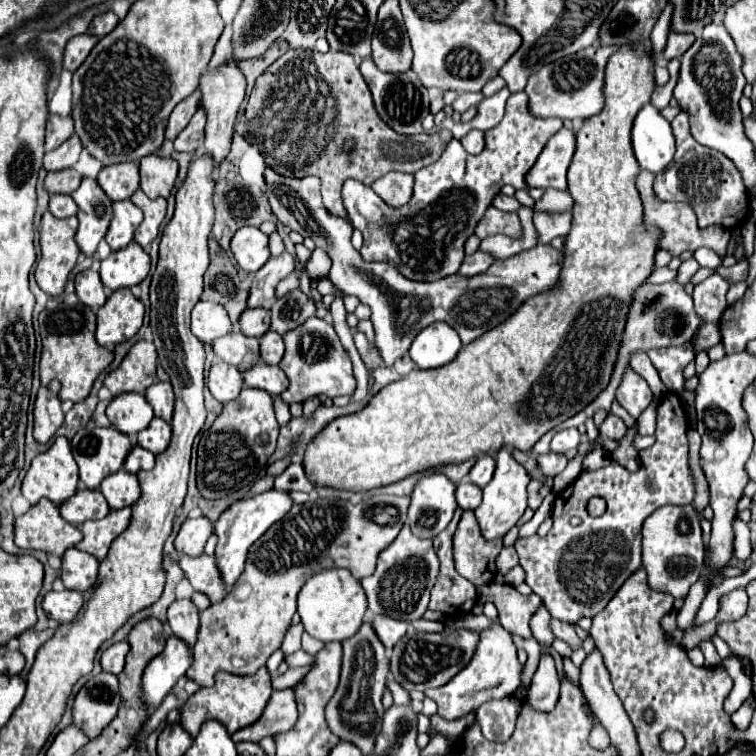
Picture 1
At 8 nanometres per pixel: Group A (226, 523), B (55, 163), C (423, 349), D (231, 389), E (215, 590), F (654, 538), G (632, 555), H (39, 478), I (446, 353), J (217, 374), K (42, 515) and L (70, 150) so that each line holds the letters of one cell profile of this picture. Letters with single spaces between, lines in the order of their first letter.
A
B L
C I
D J
E
F
G
H
K

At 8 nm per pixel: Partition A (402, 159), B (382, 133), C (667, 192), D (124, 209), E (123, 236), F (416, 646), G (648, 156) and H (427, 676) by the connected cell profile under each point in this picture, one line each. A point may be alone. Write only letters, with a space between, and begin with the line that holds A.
A B
C
D E
F H
G

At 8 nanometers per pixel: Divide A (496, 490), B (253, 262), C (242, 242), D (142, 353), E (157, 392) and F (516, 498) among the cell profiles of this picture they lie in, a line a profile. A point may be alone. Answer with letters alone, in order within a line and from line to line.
A F
B C
D
E

